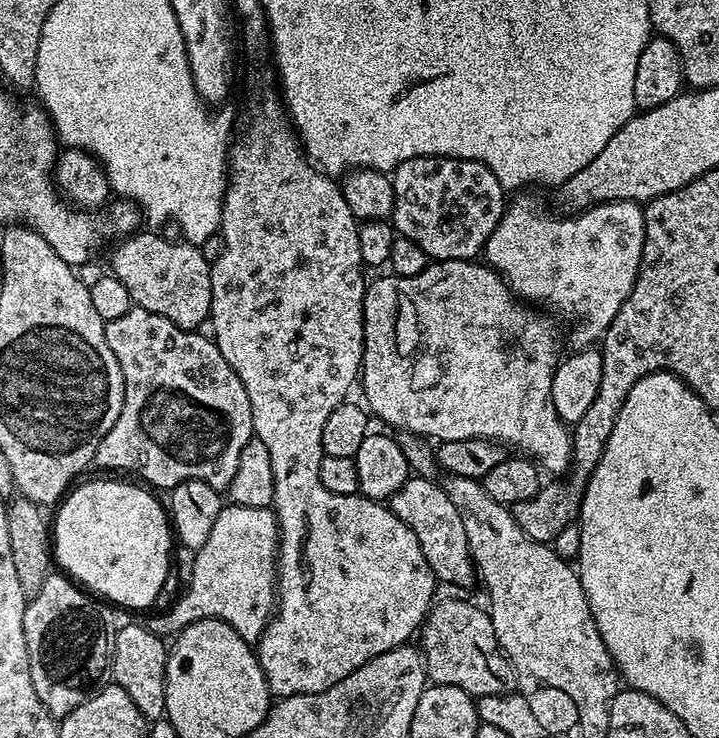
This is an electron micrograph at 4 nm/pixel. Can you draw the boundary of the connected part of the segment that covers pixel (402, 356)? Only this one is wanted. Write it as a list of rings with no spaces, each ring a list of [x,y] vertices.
[[[475,259],[471,260],[438,260],[429,263],[426,270],[422,270],[422,274],[417,276],[397,276],[395,274],[387,274],[381,280],[376,280],[367,285],[364,290],[364,363],[361,367],[360,374],[358,377],[359,383],[364,383],[364,400],[363,403],[366,405],[367,411],[371,413],[373,417],[376,416],[381,420],[384,425],[392,430],[399,430],[400,432],[410,432],[416,436],[423,436],[425,438],[431,438],[433,441],[439,442],[442,440],[461,440],[462,438],[482,438],[483,440],[494,440],[497,444],[507,446],[509,449],[517,448],[517,453],[523,454],[527,459],[535,462],[545,473],[548,472],[560,472],[556,474],[564,474],[569,471],[572,463],[572,432],[570,431],[569,425],[565,424],[563,420],[558,418],[558,414],[552,411],[552,395],[550,394],[550,386],[552,385],[552,379],[556,373],[556,366],[562,359],[562,351],[560,352],[560,336],[556,333],[556,328],[552,325],[553,317],[545,314],[543,311],[535,312],[535,307],[529,306],[527,303],[521,302],[514,295],[511,288],[508,287],[504,277],[494,268],[488,267],[487,263],[477,262]]]

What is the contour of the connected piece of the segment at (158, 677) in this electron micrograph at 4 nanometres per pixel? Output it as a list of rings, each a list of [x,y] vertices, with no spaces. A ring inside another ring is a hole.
[[[143,623],[124,624],[115,629],[112,638],[110,657],[111,683],[122,686],[130,694],[134,706],[144,715],[144,719],[153,722],[165,717],[166,710],[166,662],[169,645],[165,637],[150,631]]]

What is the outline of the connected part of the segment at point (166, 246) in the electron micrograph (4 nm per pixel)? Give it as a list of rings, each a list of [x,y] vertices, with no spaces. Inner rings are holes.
[[[136,232],[124,238],[114,250],[110,258],[111,273],[128,290],[133,303],[142,309],[150,310],[151,313],[162,314],[169,318],[180,329],[195,331],[200,324],[209,319],[212,309],[212,287],[210,278],[212,267],[209,257],[205,257],[204,250],[197,245],[184,240],[172,242],[150,232]]]

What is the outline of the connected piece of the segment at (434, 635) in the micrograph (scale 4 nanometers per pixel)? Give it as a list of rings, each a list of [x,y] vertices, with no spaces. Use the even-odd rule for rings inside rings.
[[[444,600],[433,603],[424,617],[422,636],[424,632],[424,644],[422,643],[422,655],[424,657],[424,671],[427,679],[432,684],[445,684],[446,686],[458,686],[466,690],[473,698],[479,698],[486,694],[502,694],[511,692],[516,688],[516,671],[511,662],[500,648],[496,640],[491,615],[464,600]]]

